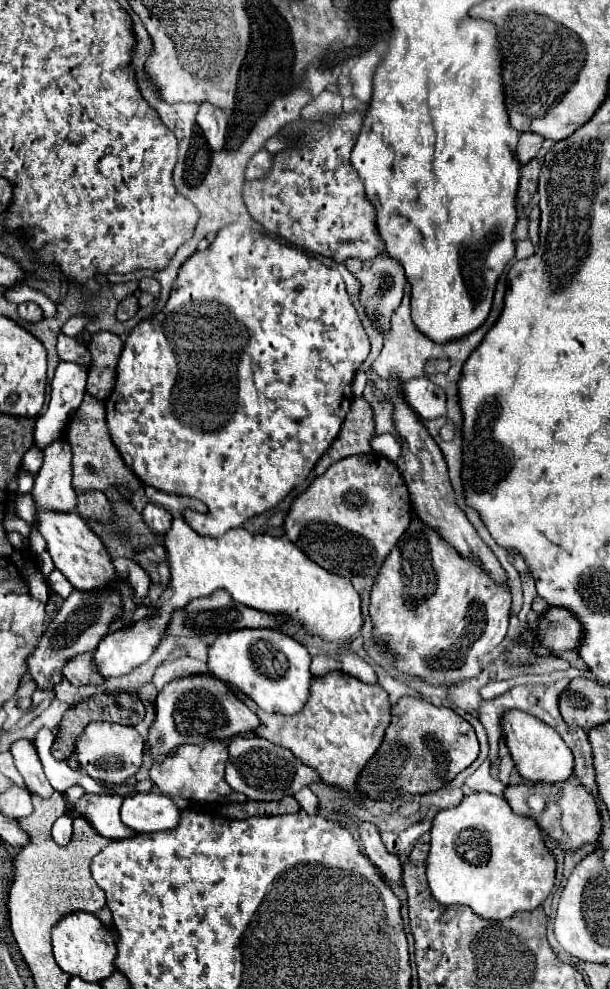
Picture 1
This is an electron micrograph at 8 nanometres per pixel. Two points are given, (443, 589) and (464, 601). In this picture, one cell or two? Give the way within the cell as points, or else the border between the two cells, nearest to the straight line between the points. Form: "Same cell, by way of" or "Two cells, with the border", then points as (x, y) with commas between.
Same cell, by way of (453, 593)

